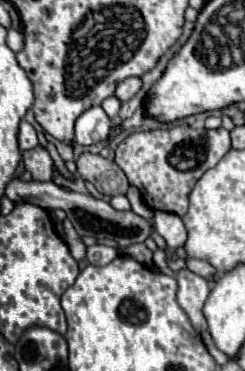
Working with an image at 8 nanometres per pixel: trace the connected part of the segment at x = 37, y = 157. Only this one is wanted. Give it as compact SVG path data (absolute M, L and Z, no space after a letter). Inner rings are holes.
M37 146L33 150L23 152L23 162L25 162L25 168L31 172L33 180L37 180L37 182L51 180L53 160L51 160L51 156L49 156L49 152L45 148Z

